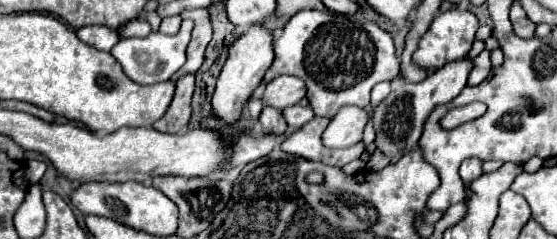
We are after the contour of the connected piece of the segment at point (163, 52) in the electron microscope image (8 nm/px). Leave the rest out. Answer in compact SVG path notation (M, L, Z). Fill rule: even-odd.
M182 20L180 32L176 36L166 36L160 32L152 32L146 38L122 38L114 48L112 56L122 64L122 70L128 78L132 78L138 84L156 84L170 80L186 62L186 46L190 42L190 32L192 32L194 22Z

